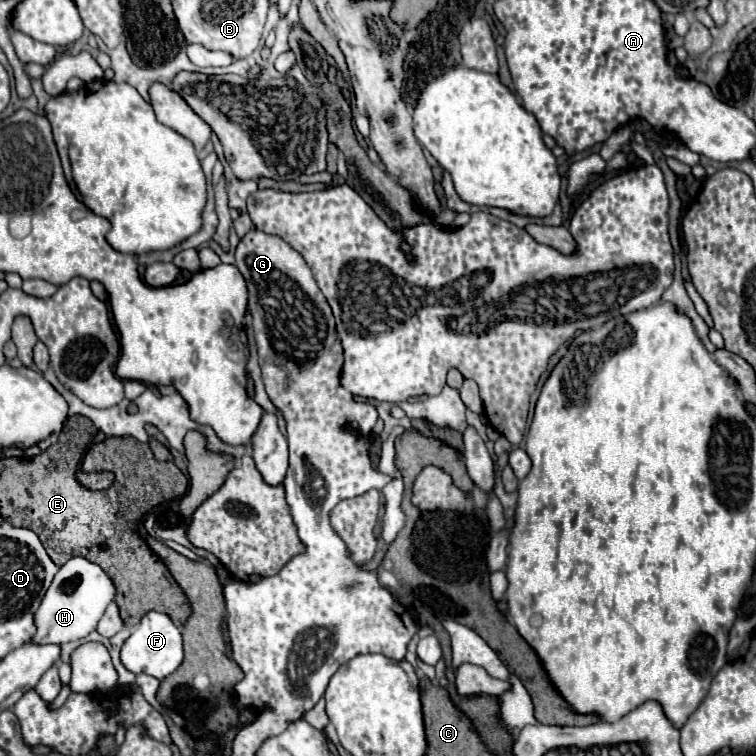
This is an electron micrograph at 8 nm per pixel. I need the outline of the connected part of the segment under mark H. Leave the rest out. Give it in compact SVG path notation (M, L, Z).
M80 556L70 558L58 570L58 574L54 576L54 582L50 584L48 592L42 598L40 608L34 612L36 632L30 642L64 644L64 642L80 640L88 636L96 628L102 612L106 610L106 604L110 604L112 600L114 600L114 584L106 576L106 572L102 572L98 564L92 564L86 558L80 558Z

